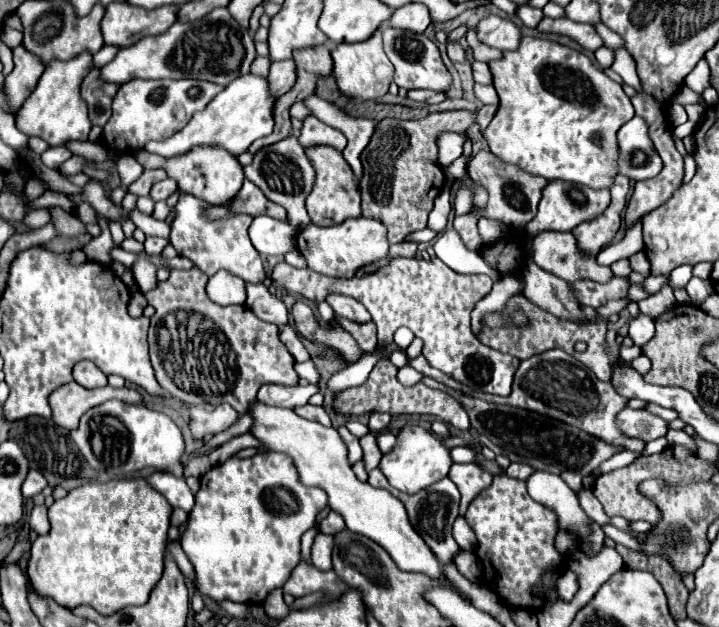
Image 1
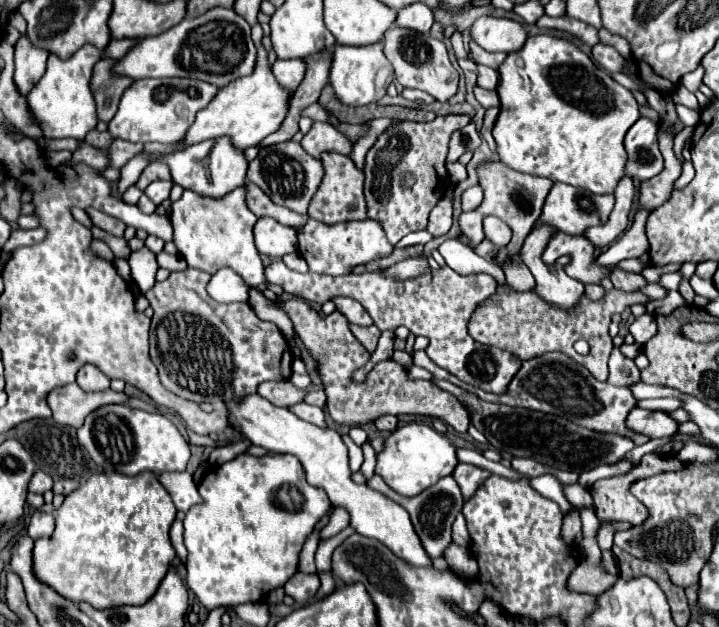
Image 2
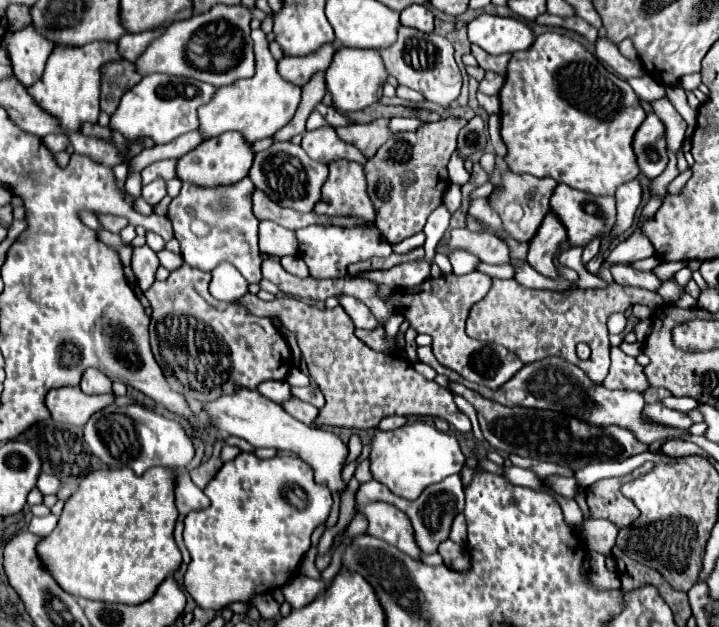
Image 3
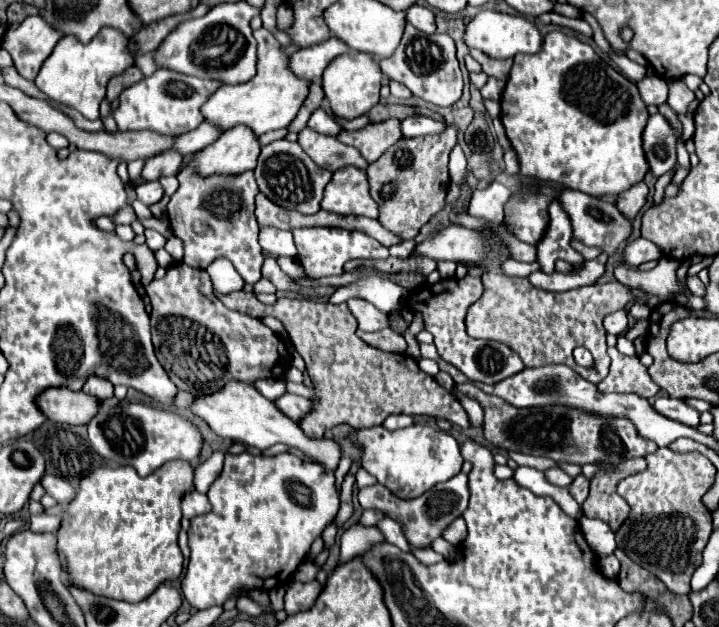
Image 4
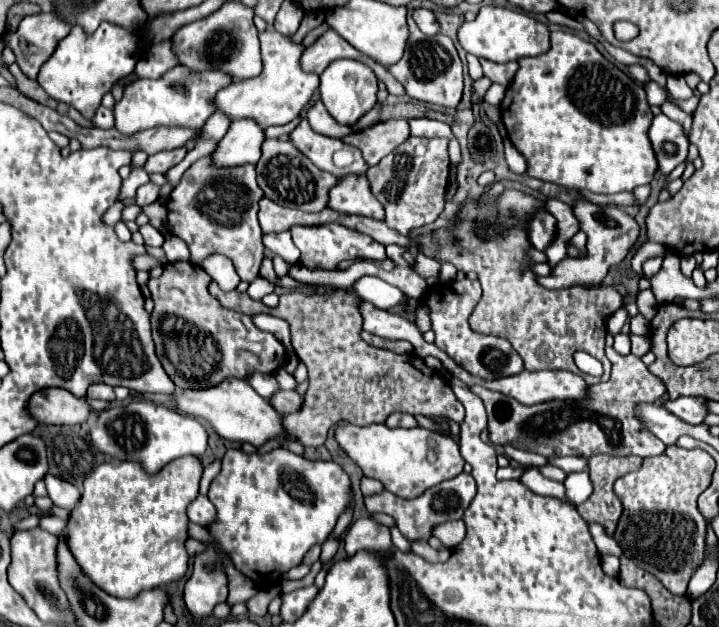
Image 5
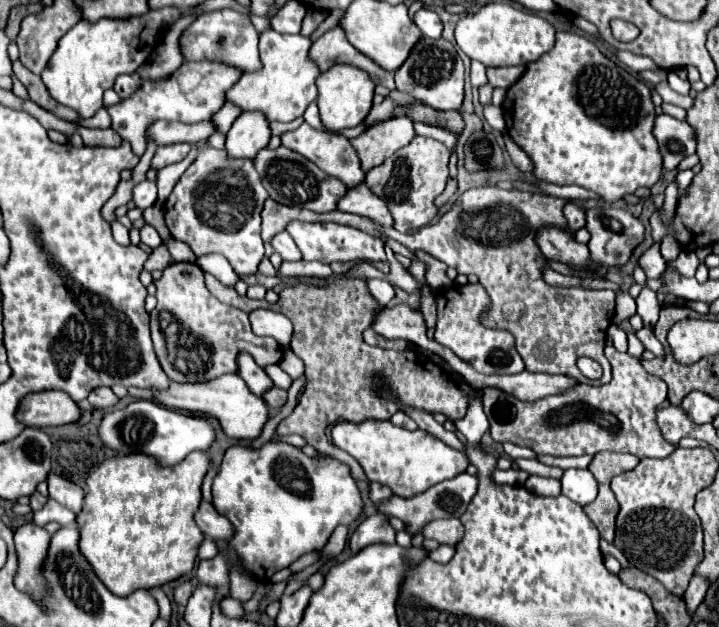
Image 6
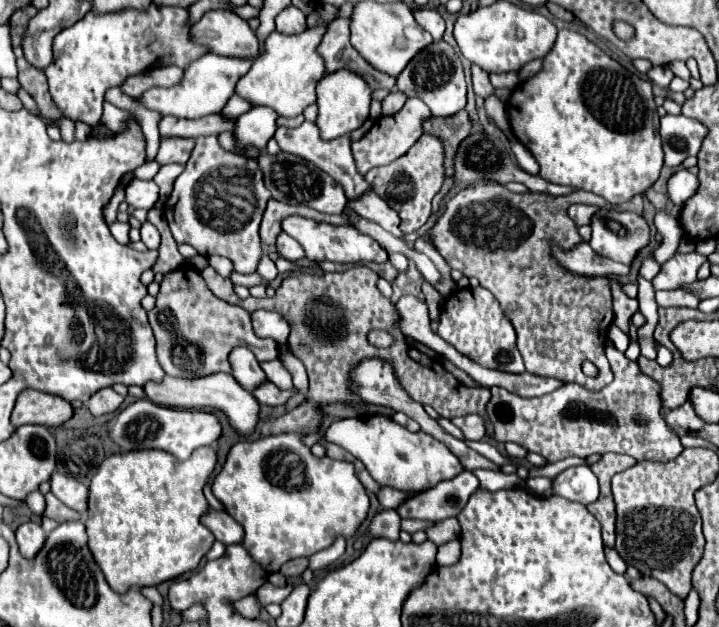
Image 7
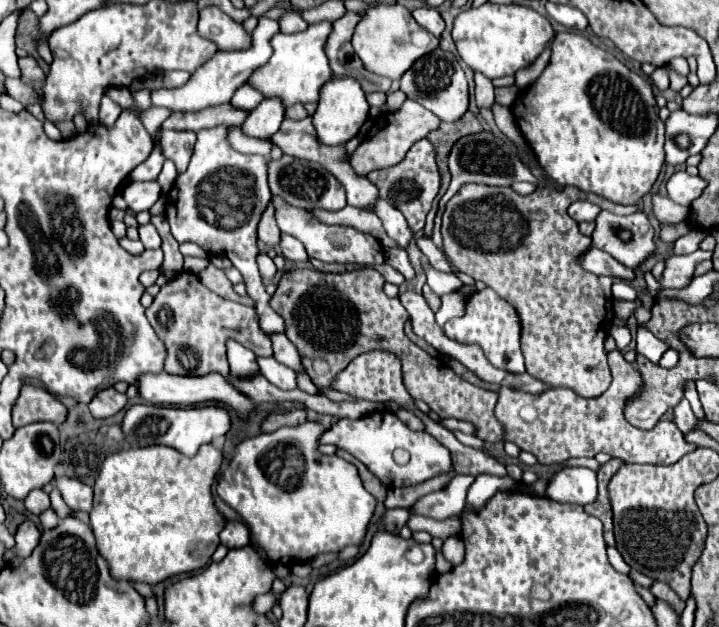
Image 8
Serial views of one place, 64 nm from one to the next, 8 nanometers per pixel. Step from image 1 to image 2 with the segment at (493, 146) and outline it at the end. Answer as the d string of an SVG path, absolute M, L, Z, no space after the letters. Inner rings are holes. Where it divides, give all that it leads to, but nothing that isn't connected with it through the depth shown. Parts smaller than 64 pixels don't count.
M530 36L524 48L506 56L498 68L500 114L492 128L500 160L532 176L544 176L552 182L564 182L590 190L594 194L612 194L618 180L624 176L624 134L640 118L638 102L632 92L610 78L604 68L598 68L588 54L556 36Z

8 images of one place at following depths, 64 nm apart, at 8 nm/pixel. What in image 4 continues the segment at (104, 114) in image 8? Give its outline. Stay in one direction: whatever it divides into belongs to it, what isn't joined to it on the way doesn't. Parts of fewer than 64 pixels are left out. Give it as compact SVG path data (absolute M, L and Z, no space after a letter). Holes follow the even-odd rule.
M158 70L146 76L142 82L126 88L120 94L118 108L114 110L114 120L118 130L152 130L164 136L180 136L194 130L202 122L200 106L220 88L216 80L202 80L196 76L184 76L170 70Z

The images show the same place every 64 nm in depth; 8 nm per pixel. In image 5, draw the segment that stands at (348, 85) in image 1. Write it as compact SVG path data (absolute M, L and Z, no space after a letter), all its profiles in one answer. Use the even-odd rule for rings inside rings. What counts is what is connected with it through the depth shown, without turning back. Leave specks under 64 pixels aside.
M334 60L324 74L320 76L320 100L324 102L330 116L346 126L352 126L360 116L364 116L368 110L372 110L378 102L378 78L372 72L370 66L366 66L360 60Z

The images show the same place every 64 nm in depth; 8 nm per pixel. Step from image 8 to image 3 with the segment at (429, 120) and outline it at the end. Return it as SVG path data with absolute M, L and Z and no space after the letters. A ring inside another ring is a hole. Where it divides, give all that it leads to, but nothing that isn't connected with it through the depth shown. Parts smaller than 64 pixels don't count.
M374 120L368 124L350 124L336 128L338 136L344 142L354 144L366 158L372 158L376 150L392 136L392 132L386 128L388 120Z

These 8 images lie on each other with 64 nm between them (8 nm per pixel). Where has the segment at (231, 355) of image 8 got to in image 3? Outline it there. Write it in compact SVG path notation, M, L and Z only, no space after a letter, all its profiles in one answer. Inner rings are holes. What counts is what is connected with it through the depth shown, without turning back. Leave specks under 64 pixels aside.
M282 380L282 382L264 382L264 384L258 386L258 392L262 396L266 396L268 400L276 402L276 404L282 404L282 402L292 398L292 390L290 390L290 384L286 380Z

